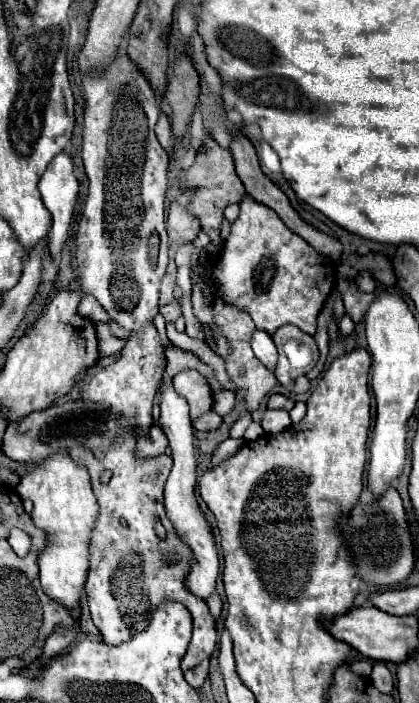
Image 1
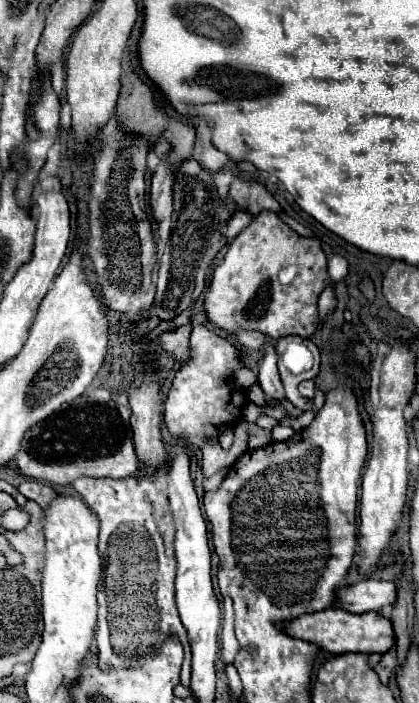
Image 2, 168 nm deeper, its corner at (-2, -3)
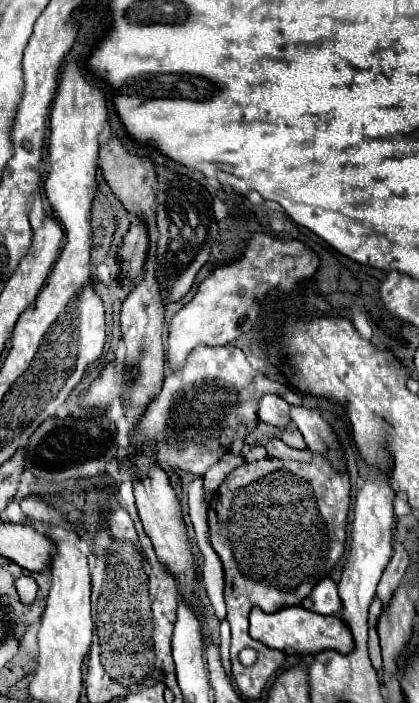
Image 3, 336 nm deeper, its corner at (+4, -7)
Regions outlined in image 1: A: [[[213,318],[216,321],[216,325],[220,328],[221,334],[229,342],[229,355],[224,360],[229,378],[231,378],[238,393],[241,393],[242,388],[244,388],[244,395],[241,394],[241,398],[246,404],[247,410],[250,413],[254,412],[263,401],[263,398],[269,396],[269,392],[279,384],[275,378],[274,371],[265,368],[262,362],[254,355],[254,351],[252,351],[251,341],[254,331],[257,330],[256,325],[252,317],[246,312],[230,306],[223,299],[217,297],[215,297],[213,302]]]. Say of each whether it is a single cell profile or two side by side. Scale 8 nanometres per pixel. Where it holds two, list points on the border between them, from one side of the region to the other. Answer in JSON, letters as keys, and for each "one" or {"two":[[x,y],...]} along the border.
{"A":"one"}

